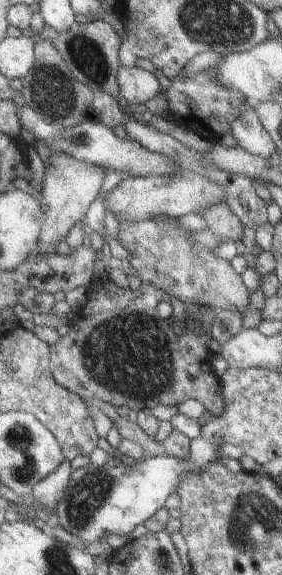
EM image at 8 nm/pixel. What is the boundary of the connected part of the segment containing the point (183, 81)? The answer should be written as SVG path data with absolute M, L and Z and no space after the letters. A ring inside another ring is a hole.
M214 68L202 69L193 76L187 77L184 70L171 79L171 88L161 90L168 98L168 112L163 116L166 120L175 122L174 131L181 135L186 129L192 129L199 135L211 140L220 140L226 132L230 131L229 121L238 113L245 96L236 90L223 87L214 81Z

